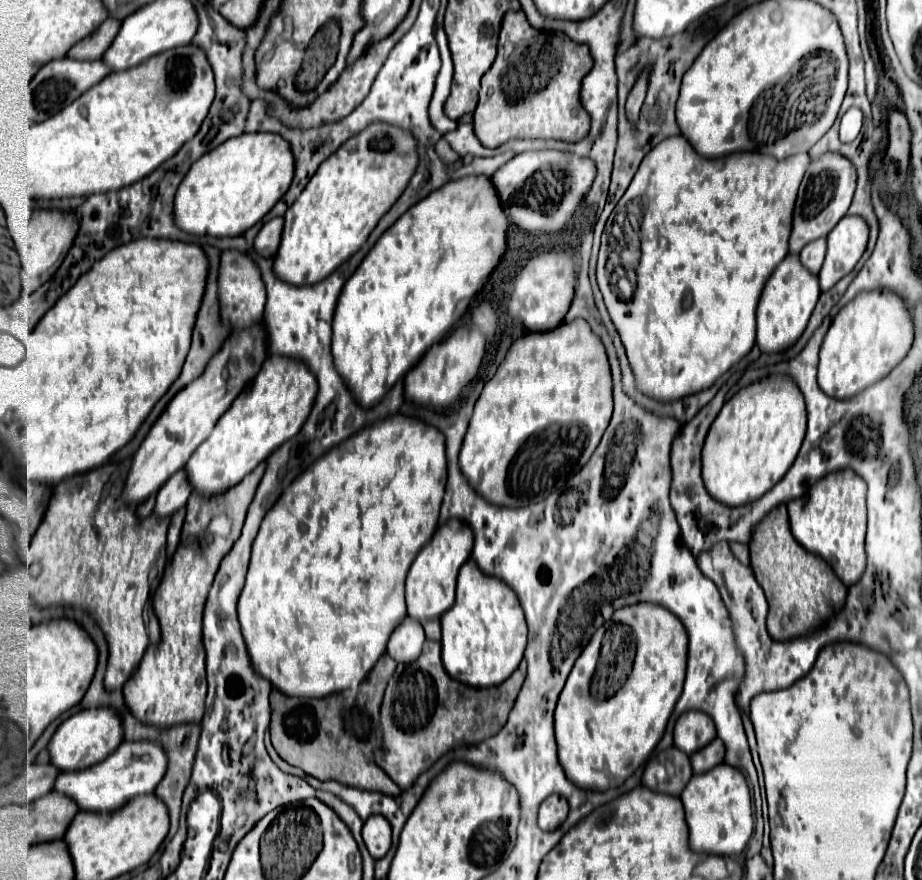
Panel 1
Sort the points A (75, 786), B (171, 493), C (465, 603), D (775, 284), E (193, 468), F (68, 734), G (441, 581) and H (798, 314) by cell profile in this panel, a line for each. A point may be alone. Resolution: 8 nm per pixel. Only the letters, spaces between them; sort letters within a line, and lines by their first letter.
A
B
C
D H
E
F
G

